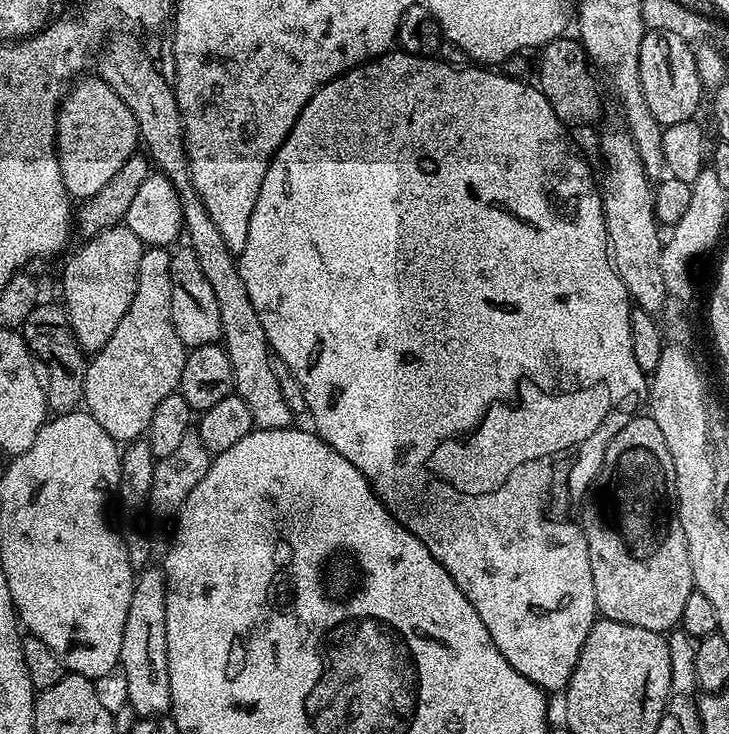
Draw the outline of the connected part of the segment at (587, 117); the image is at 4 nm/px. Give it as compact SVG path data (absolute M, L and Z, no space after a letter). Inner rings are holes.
M565 34L557 40L552 40L539 49L540 81L538 87L564 125L592 124L600 116L600 92L596 89L596 80L592 77L590 57L584 51L584 45L579 39ZM588 64L589 68L588 69Z

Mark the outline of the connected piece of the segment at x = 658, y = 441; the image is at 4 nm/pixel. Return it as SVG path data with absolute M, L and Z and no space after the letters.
M637 414L633 416L631 422L626 426L622 426L622 430L618 430L618 434L612 439L610 446L604 452L604 461L600 467L600 473L596 476L596 482L590 489L590 495L579 513L578 520L584 529L584 537L588 543L597 613L605 620L622 622L630 626L642 626L642 630L654 630L661 634L673 631L680 624L682 609L686 607L686 598L690 598L690 594L694 591L694 585L692 571L690 570L690 550L686 546L686 534L682 534L682 526L676 517L674 462L670 462L670 450L666 450L666 442L662 439L662 430L658 430L658 422L654 422L651 416Z

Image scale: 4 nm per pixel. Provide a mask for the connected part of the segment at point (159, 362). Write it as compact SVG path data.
M145 247L142 262L138 266L138 282L130 310L122 314L118 330L110 334L110 342L106 342L106 346L102 346L102 350L87 361L84 369L83 407L92 415L94 422L98 422L98 426L102 426L102 430L106 430L106 434L110 434L110 438L117 442L141 439L154 418L154 410L158 410L158 402L162 402L162 398L177 391L180 386L186 349L174 330L170 314L171 261L172 252L168 248Z

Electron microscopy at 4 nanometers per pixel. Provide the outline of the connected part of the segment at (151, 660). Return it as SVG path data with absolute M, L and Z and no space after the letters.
M160 566L139 569L132 581L130 610L126 614L126 630L122 630L122 650L120 651L119 671L124 671L124 692L128 695L126 704L133 708L137 717L162 716L172 707L170 694L170 670L166 650L166 590L164 570Z

